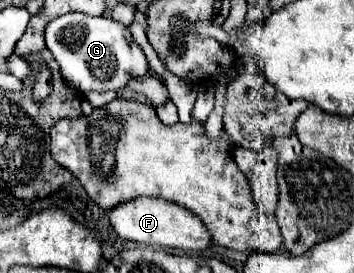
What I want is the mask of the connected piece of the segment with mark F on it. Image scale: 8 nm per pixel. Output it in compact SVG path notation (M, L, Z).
M135 198L127 204L115 206L113 210L109 210L109 220L113 230L123 240L131 240L145 246L163 246L163 248L177 248L185 252L201 252L207 250L213 242L209 230L199 220L199 216L195 216L193 212L189 212L187 208L175 202L167 202L159 198Z

